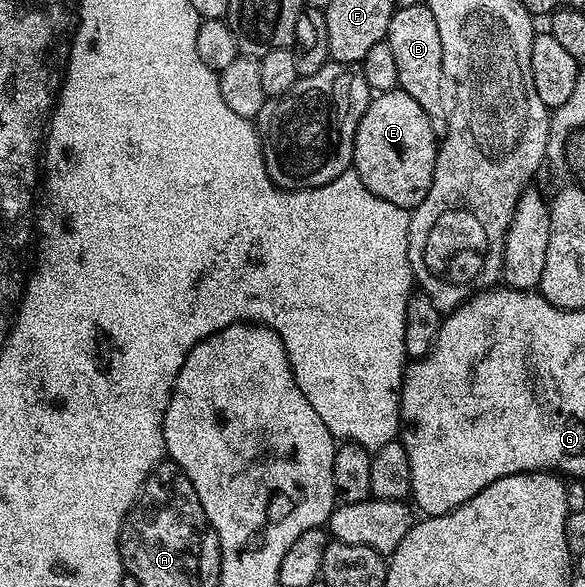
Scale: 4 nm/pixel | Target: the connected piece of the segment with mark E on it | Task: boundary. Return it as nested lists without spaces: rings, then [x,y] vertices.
[[[396,87],[372,96],[365,115],[361,115],[361,123],[357,123],[351,160],[354,173],[373,195],[408,211],[417,208],[425,195],[429,195],[438,154],[429,115],[421,111],[421,106],[410,95]]]

